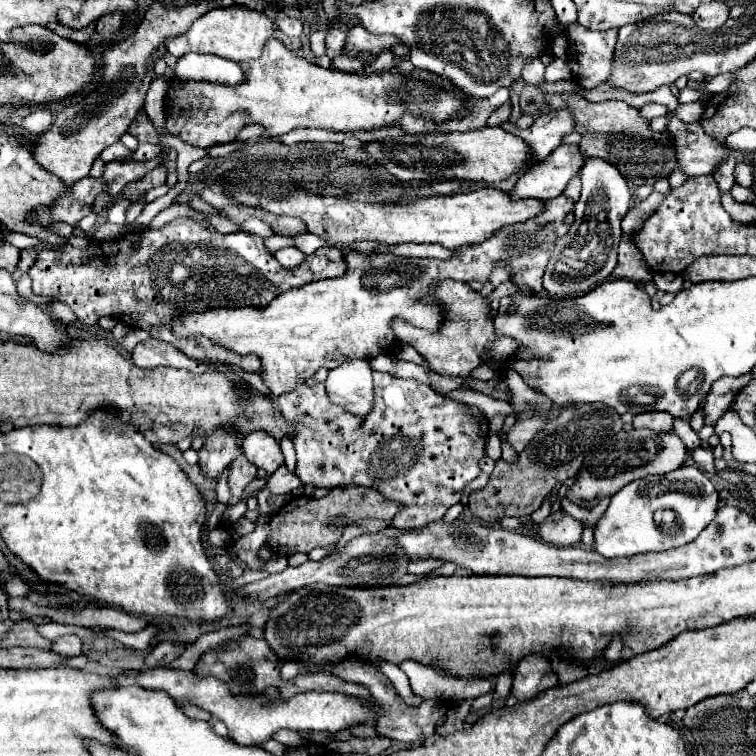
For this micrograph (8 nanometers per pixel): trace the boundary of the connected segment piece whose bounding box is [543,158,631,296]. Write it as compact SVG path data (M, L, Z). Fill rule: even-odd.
M587 158L581 170L581 198L575 204L575 220L569 232L557 238L551 260L543 274L543 288L549 296L581 296L607 280L617 266L617 246L621 240L621 220L629 210L631 194L621 172L599 158Z

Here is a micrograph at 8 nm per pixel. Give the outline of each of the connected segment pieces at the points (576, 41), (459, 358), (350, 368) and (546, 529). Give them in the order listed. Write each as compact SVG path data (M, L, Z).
M573 22L567 26L567 40L569 40L569 58L571 58L571 62L567 64L571 66L573 80L583 88L595 88L601 82L605 82L611 70L613 50L617 42L617 28L595 32L595 30L583 28L579 22Z
M455 280L439 282L433 290L433 296L439 304L445 304L443 308L445 320L441 322L439 330L435 332L421 330L401 318L395 318L391 322L395 338L411 344L423 356L423 360L427 360L431 370L449 376L467 376L473 368L477 368L483 362L481 358L483 358L485 344L497 338L493 332L493 316L487 314L487 300L479 296L469 284L455 282Z
M349 360L329 370L325 388L333 402L357 416L367 416L373 408L373 378L367 360Z
M553 512L549 518L537 524L537 534L543 542L553 546L573 546L581 540L583 524L565 512Z

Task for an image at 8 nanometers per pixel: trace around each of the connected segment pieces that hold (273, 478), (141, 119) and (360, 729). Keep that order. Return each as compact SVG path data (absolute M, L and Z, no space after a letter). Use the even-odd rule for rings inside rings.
M279 466L269 478L267 478L267 484L265 488L271 492L271 494L289 494L291 490L295 490L297 486L301 486L301 480L289 472L285 466Z
M141 108L141 112L133 118L129 132L139 140L139 142L159 142L159 132L153 124L153 120L147 116L147 112Z
M355 724L355 726L349 726L349 732L353 736L377 736L377 724Z

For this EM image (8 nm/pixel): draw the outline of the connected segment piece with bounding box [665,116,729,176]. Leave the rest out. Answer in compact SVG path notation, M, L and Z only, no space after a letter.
M673 116L665 132L671 136L679 166L693 166L693 176L711 174L715 166L729 154L729 148L703 134L699 122L685 124Z

